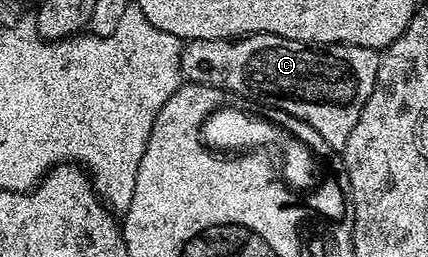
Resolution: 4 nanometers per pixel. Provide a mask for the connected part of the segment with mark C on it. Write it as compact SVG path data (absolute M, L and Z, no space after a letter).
M260 33L233 39L193 39L184 42L179 69L186 82L216 87L226 91L228 96L262 103L265 107L276 107L297 117L305 125L317 129L327 144L339 153L345 141L349 141L349 133L353 133L353 125L357 125L357 117L361 117L361 109L365 101L369 101L369 93L373 93L379 56L380 52L374 47L358 47L352 43L312 45Z

